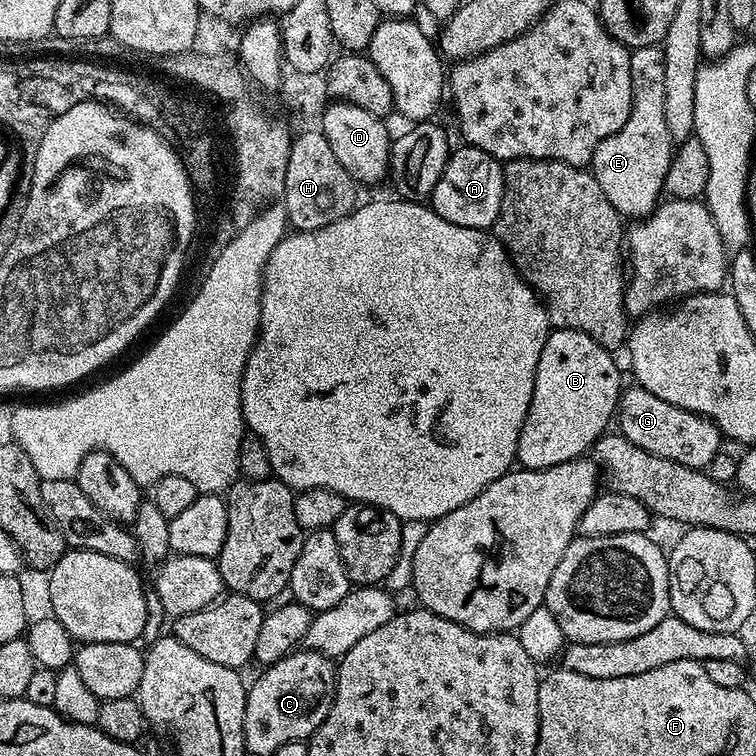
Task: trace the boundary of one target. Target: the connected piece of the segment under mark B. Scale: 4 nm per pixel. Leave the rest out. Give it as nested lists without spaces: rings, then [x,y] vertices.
[[[569,328],[549,331],[542,358],[538,358],[530,410],[518,438],[516,464],[521,469],[549,468],[581,459],[605,435],[604,427],[613,423],[622,395],[620,368],[612,356],[590,334]]]

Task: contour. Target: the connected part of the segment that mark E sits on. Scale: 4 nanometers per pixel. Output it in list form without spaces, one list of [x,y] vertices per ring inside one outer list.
[[[660,44],[631,49],[630,78],[632,79],[632,109],[630,118],[622,130],[602,138],[598,150],[594,150],[590,170],[602,186],[602,194],[610,198],[610,206],[621,217],[643,218],[652,215],[661,203],[664,192],[664,175],[672,161],[674,141],[666,130],[666,70],[664,49]]]

